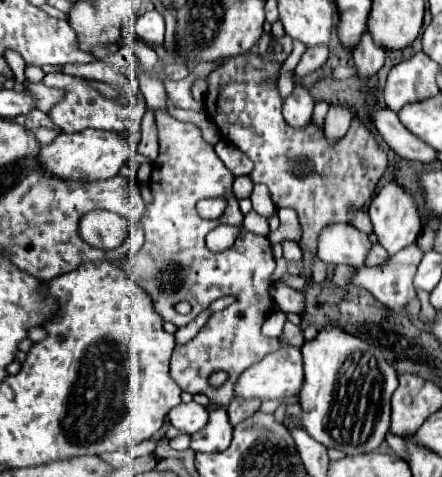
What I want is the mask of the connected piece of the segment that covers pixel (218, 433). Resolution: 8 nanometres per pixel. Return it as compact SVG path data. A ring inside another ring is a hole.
M218 408L210 412L210 420L202 432L196 432L192 436L190 448L194 452L204 452L204 454L218 454L224 452L232 442L232 430L228 424L226 408Z

